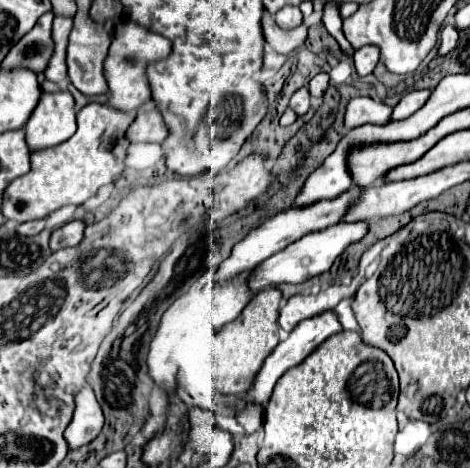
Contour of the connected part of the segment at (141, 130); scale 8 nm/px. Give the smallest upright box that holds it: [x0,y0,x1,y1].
[127,102,167,142]

